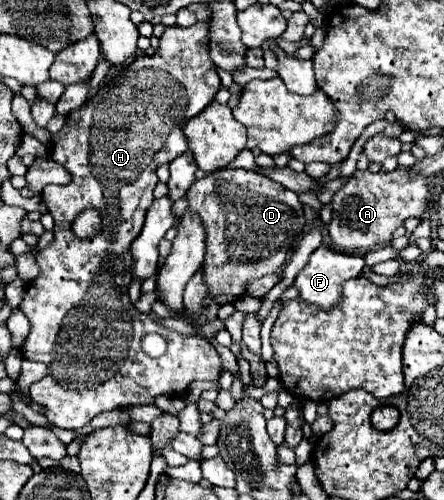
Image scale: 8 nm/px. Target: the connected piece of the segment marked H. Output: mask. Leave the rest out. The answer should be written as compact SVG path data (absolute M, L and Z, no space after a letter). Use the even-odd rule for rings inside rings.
M199 21L191 27L165 27L157 55L137 59L115 79L99 89L79 111L67 117L67 125L53 135L53 159L61 163L71 175L71 185L47 185L41 193L47 211L55 219L55 241L47 249L37 253L41 273L27 285L25 297L19 309L31 321L31 331L21 347L23 359L41 361L49 367L49 373L35 385L29 395L35 403L45 407L45 417L63 429L75 431L89 423L99 411L129 409L139 405L153 405L159 395L183 395L197 379L217 381L223 365L215 347L201 337L183 337L173 331L163 331L149 315L139 313L129 301L127 287L131 283L131 241L141 233L145 213L153 203L153 189L157 185L155 169L163 163L171 163L175 157L187 151L187 137L183 125L199 115L217 95L221 79L217 67L209 57L211 21ZM87 207L95 207L103 217L103 231L89 239L79 239L71 231L73 219ZM147 333L163 333L167 339L167 353L159 359L151 359L141 349L141 339Z

